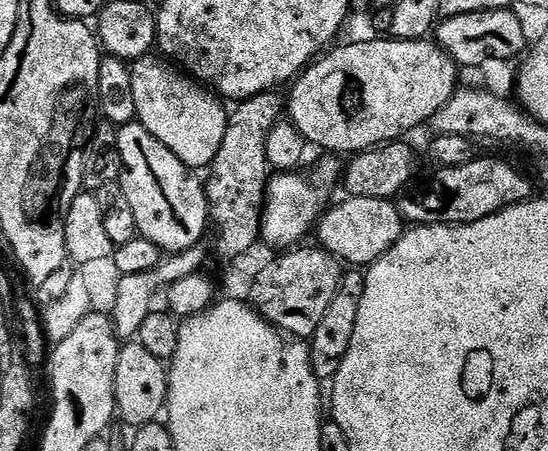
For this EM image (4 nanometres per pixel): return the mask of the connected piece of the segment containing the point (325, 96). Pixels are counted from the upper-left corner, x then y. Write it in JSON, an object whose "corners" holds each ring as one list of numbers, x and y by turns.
{"corners":[[377,36,372,40,374,42,353,42,350,46,339,47,338,50,330,49,324,56,318,57,316,61,292,83,291,89,293,89,293,91,290,92,289,98,287,94,287,118,288,121,293,123,298,133,305,138,306,143,308,143,310,147,318,146,319,149,325,150,321,152,332,152,337,156,342,156,341,154,345,154,344,156,352,156,361,153,363,150,370,150,372,146,380,146,383,142,396,142,409,136,405,134,411,133,416,126,421,126,424,122,426,125,426,123,432,120,433,117,443,109,447,104,447,100,451,100,451,96,457,93,459,89,459,83,457,83,459,67,439,45,429,40,403,42,394,40,389,36]]}

